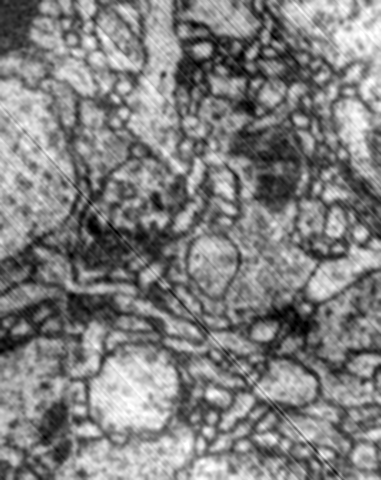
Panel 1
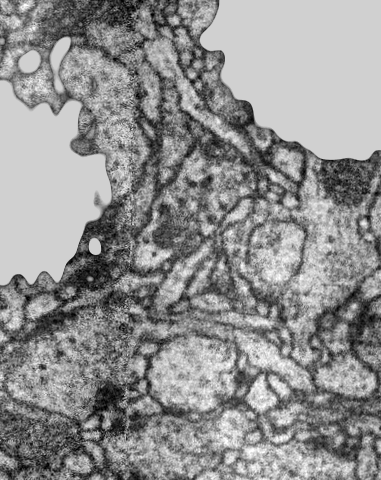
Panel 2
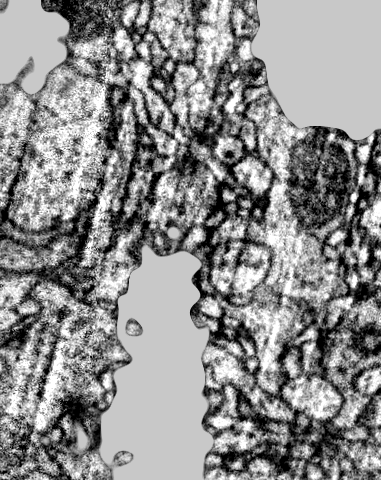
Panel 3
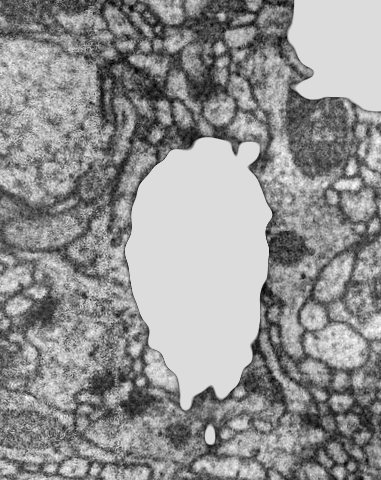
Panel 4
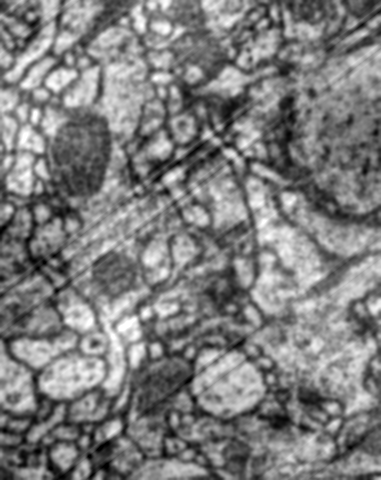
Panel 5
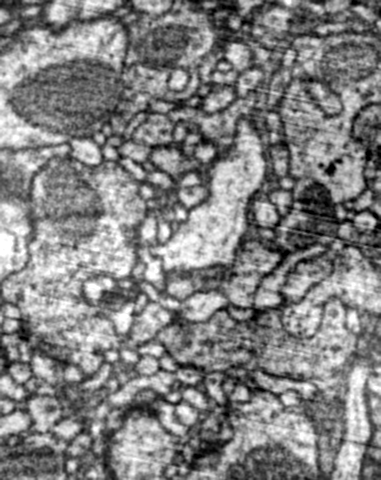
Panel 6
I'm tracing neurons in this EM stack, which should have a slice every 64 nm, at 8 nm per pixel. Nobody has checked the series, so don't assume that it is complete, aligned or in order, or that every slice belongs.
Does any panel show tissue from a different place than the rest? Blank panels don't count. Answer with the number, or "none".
6

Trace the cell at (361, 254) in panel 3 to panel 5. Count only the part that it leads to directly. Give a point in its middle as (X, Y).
(47, 239)

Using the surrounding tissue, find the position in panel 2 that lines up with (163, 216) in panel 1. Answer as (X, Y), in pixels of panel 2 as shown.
(232, 198)

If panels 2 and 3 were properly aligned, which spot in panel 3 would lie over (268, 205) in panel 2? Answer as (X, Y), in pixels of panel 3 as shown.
(236, 223)

